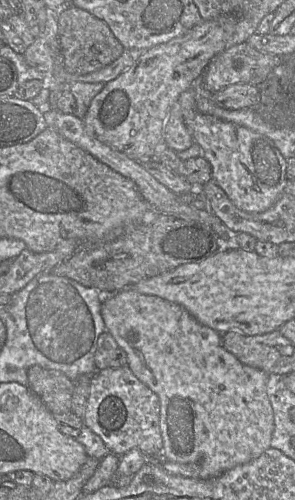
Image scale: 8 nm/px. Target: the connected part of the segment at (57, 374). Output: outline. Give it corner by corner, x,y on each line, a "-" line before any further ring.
34,365
29,368
28,387
38,395
52,414
71,411
75,383
60,371

